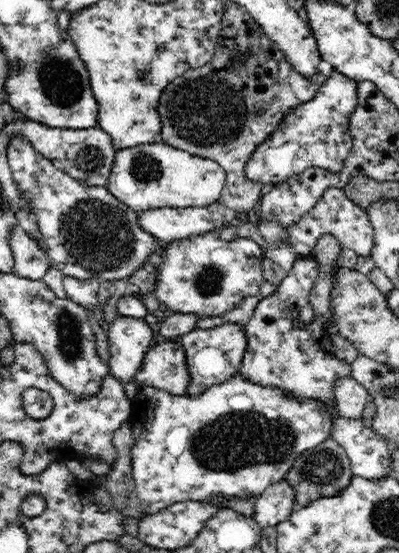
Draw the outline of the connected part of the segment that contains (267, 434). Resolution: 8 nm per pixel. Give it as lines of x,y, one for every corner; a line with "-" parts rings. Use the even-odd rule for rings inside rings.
239,374
198,395
175,395
150,386
140,387
128,420
134,433
131,476
140,507
144,514
153,515
176,503
196,501
224,508
226,501
258,498
267,486
285,478
300,454
330,437
336,413
336,404
294,396
281,387
262,386

